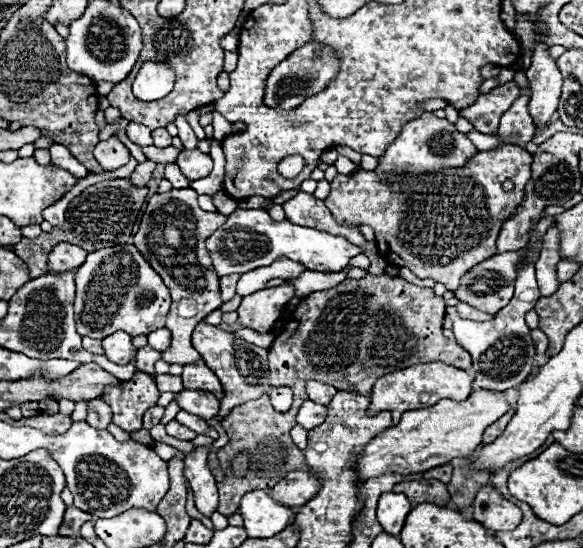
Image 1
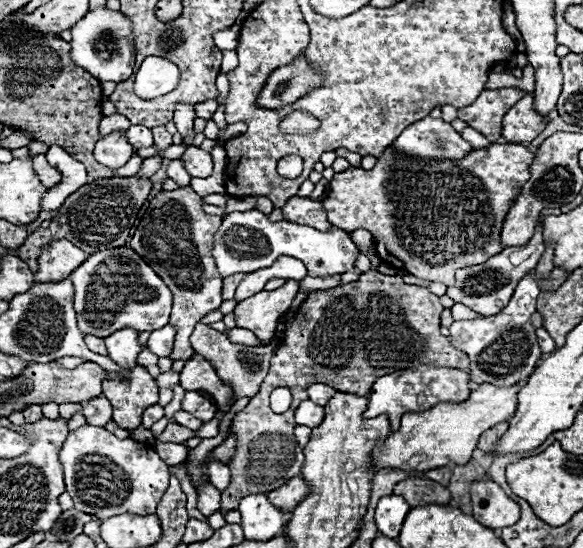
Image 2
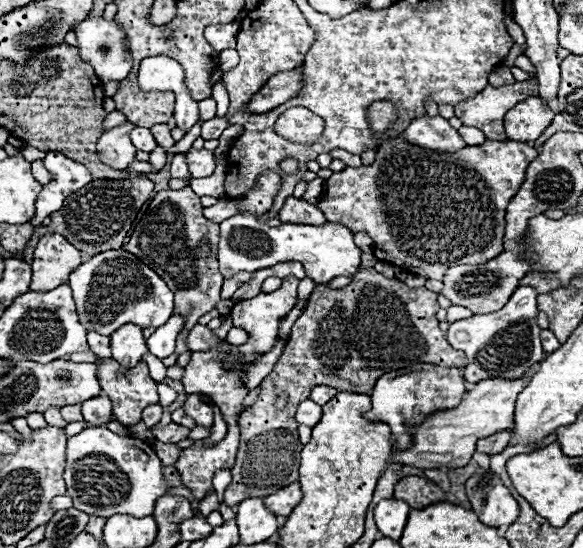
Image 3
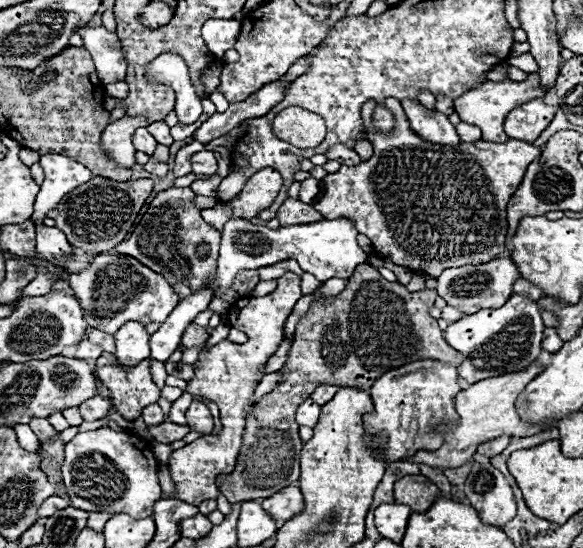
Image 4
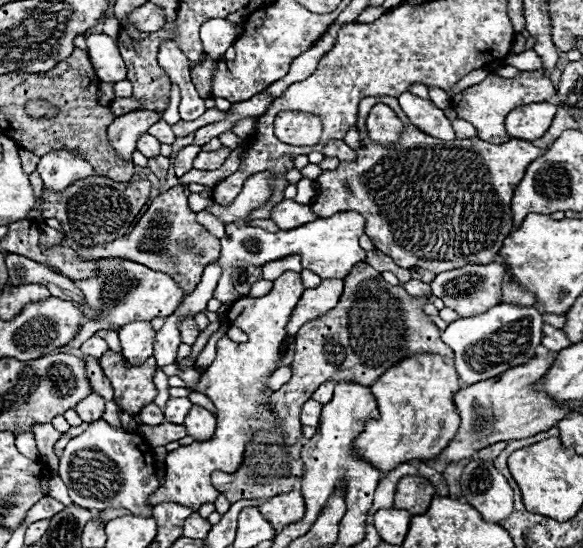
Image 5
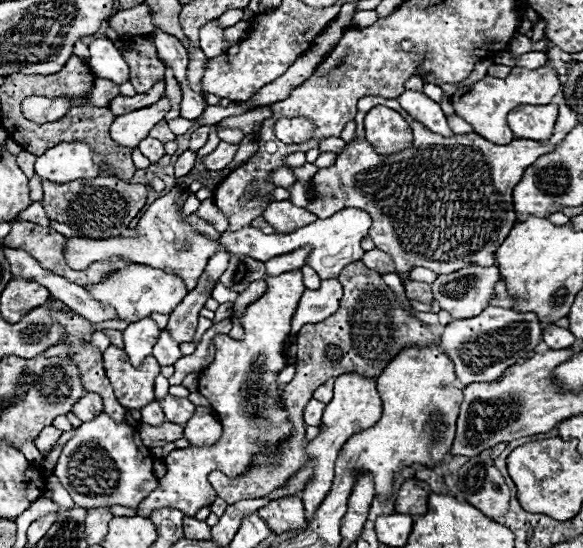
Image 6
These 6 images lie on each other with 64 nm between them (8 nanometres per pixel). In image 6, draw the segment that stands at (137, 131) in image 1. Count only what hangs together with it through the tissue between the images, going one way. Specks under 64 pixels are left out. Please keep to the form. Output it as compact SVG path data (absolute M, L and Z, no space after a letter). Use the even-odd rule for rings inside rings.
M144 138L140 144L138 144L138 150L152 162L152 164L158 164L162 160L162 156L166 154L164 152L164 144L158 142L156 138Z

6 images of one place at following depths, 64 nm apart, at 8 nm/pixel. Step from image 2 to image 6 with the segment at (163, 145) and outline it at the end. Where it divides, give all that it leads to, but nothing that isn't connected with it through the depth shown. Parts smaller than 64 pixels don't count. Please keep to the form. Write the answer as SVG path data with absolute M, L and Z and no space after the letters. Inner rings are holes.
M166 120L158 122L158 124L150 130L150 136L152 136L152 138L158 138L160 142L170 142L170 140L176 140L176 136L170 132L170 128L168 128Z

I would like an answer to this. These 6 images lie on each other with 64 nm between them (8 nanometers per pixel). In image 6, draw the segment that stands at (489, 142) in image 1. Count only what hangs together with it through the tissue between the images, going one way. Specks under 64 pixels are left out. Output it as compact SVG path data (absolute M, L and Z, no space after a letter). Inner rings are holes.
M456 114L448 116L448 124L450 124L450 128L452 128L454 134L466 134L466 132L472 132L472 126L470 126L466 120L462 120L460 116L456 116Z

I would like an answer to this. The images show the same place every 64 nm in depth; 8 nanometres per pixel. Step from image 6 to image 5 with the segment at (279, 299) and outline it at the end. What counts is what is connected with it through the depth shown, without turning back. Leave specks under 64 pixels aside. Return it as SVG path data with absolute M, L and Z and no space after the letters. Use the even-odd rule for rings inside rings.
M286 272L274 280L274 286L266 296L242 298L232 304L232 312L228 312L228 320L248 334L248 342L240 344L222 336L218 340L218 352L214 362L200 372L200 382L196 386L196 392L206 394L218 410L216 434L208 442L194 442L190 446L180 446L178 450L172 450L166 456L166 480L148 498L150 506L156 506L160 502L174 502L196 512L202 504L212 504L216 500L216 488L210 482L210 474L214 470L234 474L242 464L242 456L252 434L266 430L274 432L278 428L280 420L274 416L268 404L272 390L266 390L266 384L272 372L278 370L280 346L282 340L286 338L286 324L302 292L304 286L300 274Z

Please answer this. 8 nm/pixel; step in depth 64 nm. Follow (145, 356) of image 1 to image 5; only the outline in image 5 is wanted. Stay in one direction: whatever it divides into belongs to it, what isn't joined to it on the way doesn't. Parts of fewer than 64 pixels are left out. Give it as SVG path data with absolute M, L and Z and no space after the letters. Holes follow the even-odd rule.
M158 368L156 370L156 376L154 376L154 384L156 384L156 388L158 388L158 396L156 396L156 404L158 406L166 406L166 400L170 398L170 394L168 394L168 376Z

